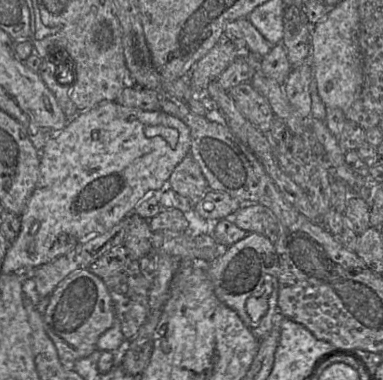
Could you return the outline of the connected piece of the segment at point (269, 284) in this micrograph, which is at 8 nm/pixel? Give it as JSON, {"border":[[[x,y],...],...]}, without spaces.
{"border":[[[250,232],[212,260],[207,275],[217,298],[239,315],[260,342],[271,330],[273,316],[280,312],[277,305],[279,261],[275,245],[264,234]]]}

